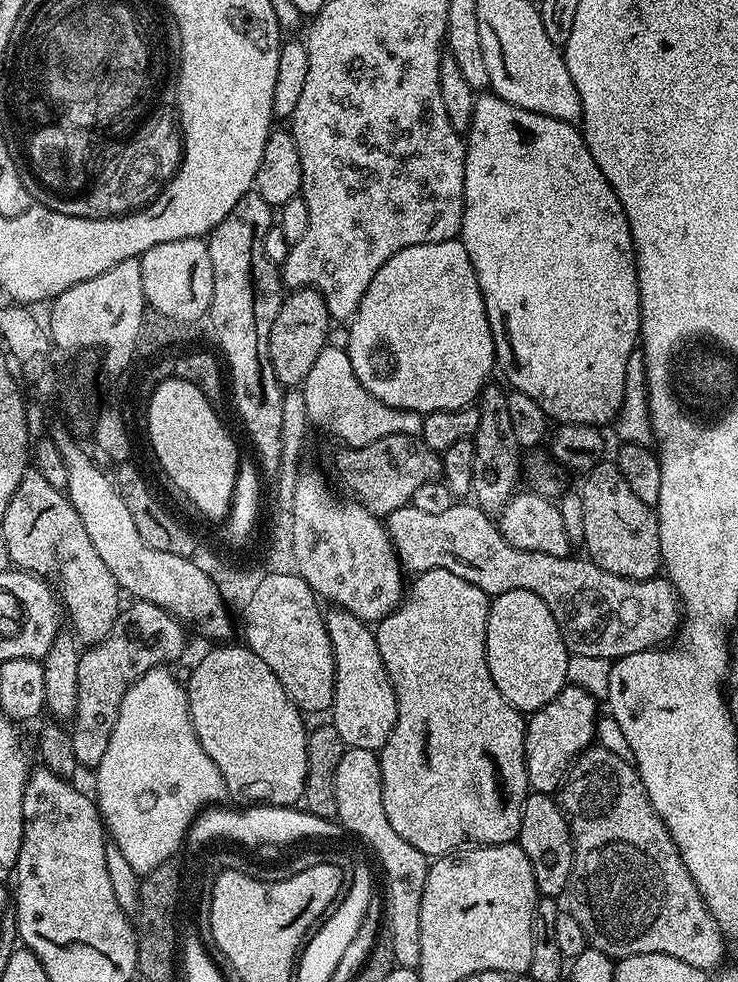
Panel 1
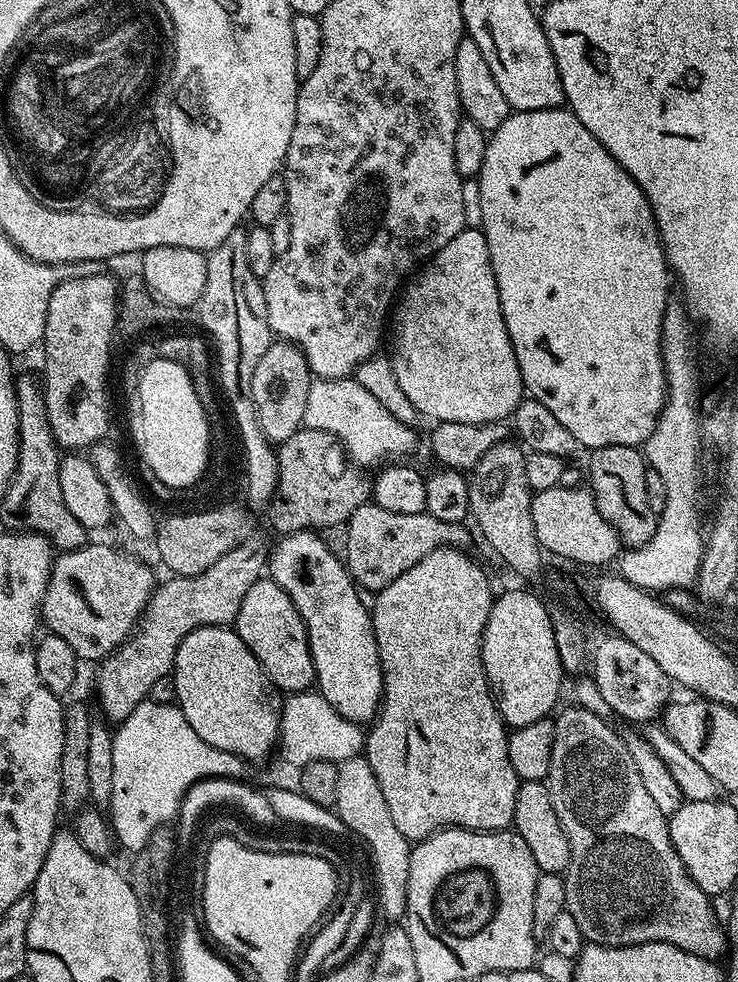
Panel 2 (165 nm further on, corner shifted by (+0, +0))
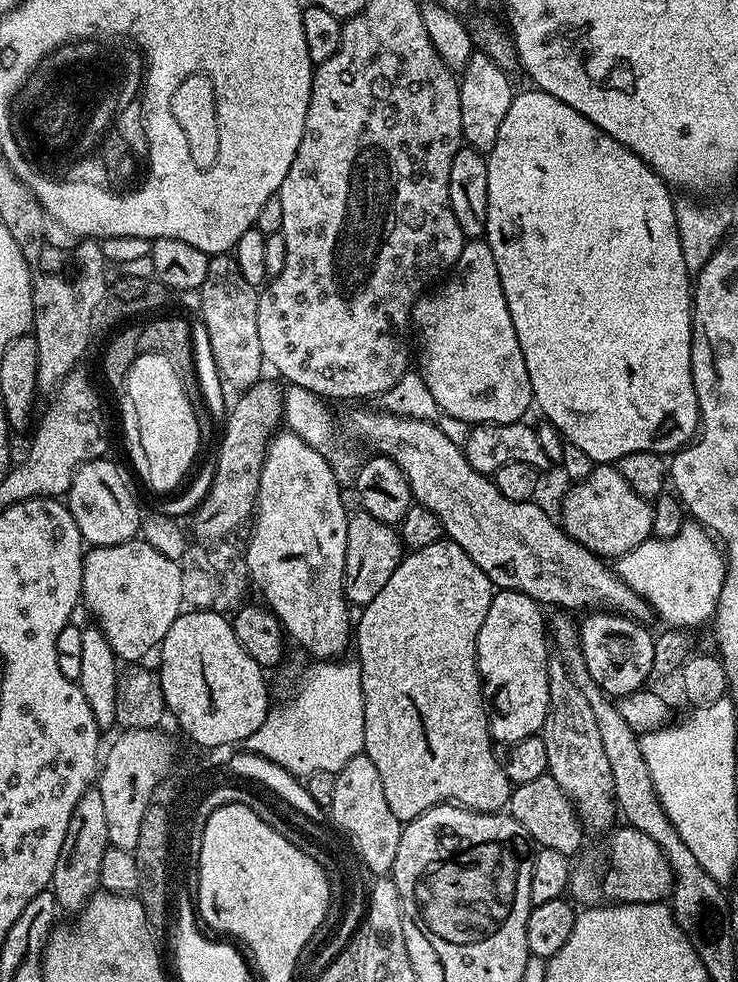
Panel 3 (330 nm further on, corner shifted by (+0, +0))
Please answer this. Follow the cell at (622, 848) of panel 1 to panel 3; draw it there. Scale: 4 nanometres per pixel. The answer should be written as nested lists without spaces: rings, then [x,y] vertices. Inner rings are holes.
[[[558,658],[548,661],[548,685],[550,702],[548,717],[542,729],[542,739],[548,759],[547,775],[562,786],[570,797],[580,822],[589,833],[607,833],[613,827],[613,814],[617,811],[614,777],[611,774],[609,759],[602,750],[601,735],[595,726],[593,711],[586,702],[585,695],[570,680],[566,666]]]

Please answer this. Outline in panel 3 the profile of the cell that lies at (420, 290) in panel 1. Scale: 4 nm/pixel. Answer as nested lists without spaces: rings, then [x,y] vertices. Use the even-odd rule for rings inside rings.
[[[469,239],[446,279],[448,281],[437,292],[429,291],[421,295],[412,307],[411,323],[420,339],[418,371],[426,382],[426,390],[430,390],[430,395],[434,402],[438,402],[443,415],[458,418],[469,426],[523,421],[527,417],[524,415],[528,407],[531,409],[534,404],[530,374],[526,370],[526,358],[522,358],[522,346],[518,346],[518,334],[514,334],[514,322],[506,306],[502,278],[498,278],[494,250],[490,250],[487,239]]]

